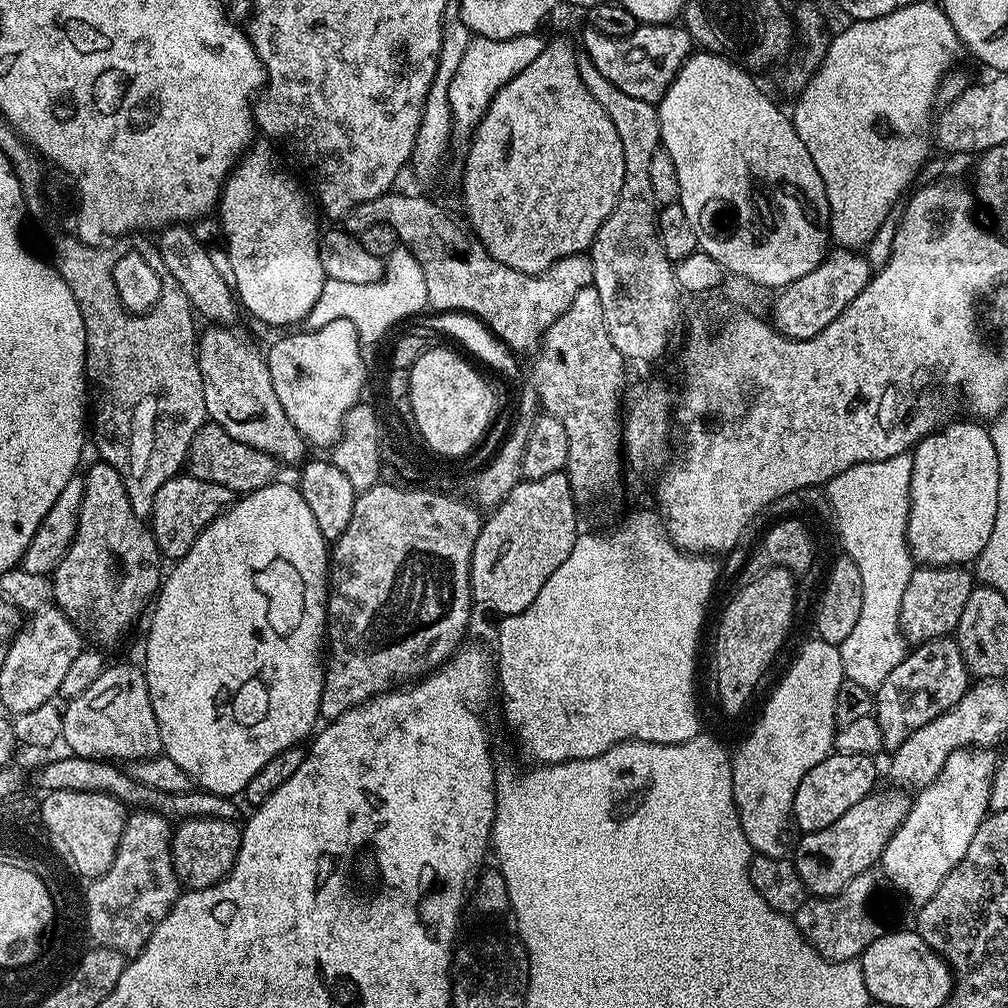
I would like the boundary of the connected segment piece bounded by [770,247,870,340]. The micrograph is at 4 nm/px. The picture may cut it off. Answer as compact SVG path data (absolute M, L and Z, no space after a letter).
M837 247L829 251L824 261L810 270L810 274L779 289L772 304L772 327L789 340L814 338L814 334L826 330L826 326L830 326L830 322L834 322L834 318L838 318L838 314L842 314L842 310L846 310L846 306L850 306L850 302L854 302L868 284L870 268L868 272L868 264L860 255L859 251Z

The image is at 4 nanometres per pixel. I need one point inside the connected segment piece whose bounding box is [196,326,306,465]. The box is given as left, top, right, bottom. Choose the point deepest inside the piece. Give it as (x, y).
(236, 383)

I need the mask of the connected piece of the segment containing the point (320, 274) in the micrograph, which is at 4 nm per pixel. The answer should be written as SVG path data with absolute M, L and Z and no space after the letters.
M253 143L224 182L224 190L218 201L222 243L228 247L227 271L243 311L249 312L251 319L260 319L271 326L296 324L299 320L301 323L307 319L314 302L318 300L318 294L322 294L326 279L320 261L321 217L313 197L309 193L308 197L300 189L299 182L280 165L276 157L277 149L264 144Z

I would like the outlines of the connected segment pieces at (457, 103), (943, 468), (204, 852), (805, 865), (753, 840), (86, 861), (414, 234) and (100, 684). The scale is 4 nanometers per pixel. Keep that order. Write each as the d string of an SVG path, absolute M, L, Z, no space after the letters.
M540 34L495 40L481 36L469 39L466 50L462 54L462 62L458 62L458 70L454 70L454 78L448 87L448 109L452 112L451 131L463 138L471 137L473 128L484 116L490 106L494 94L505 88L538 54L542 54L546 40Z
M963 419L929 432L928 437L918 441L911 451L914 474L910 474L908 548L913 561L920 566L950 568L971 565L980 557L994 531L994 518L998 514L998 450L994 450L992 433L983 423Z
M190 818L175 825L172 833L172 868L185 889L209 888L225 879L238 858L241 825L222 818Z
M889 787L889 792L874 790L858 806L850 806L838 822L830 822L826 830L803 833L794 844L794 863L798 878L802 878L804 889L813 897L837 896L854 878L865 875L871 864L875 865L886 850L886 842L902 826L910 810L913 797L899 787Z
M819 638L805 639L795 653L796 661L764 704L752 733L732 756L734 802L740 825L753 853L787 857L793 839L792 807L798 782L818 762L831 756L836 743L834 702L844 681L840 649Z
M54 790L47 793L39 803L40 824L50 835L62 839L78 866L79 875L95 878L106 874L114 862L114 856L118 854L118 844L122 842L122 832L129 818L126 805L109 792L74 790Z
M393 190L350 210L342 227L345 232L359 234L366 224L388 224L395 230L397 241L409 248L418 266L422 266L429 309L474 316L513 352L531 353L539 348L544 331L570 306L574 294L591 285L591 259L584 254L567 256L537 276L522 274L493 258L457 216L451 216L442 205L424 196L407 196Z
M132 664L105 667L98 682L94 682L90 690L82 690L82 694L71 697L63 705L62 711L62 744L63 747L68 747L65 749L71 755L90 756L107 762L131 762L161 755L162 738L158 730L158 718L154 718L154 706L150 706L143 667L136 665L135 668Z

